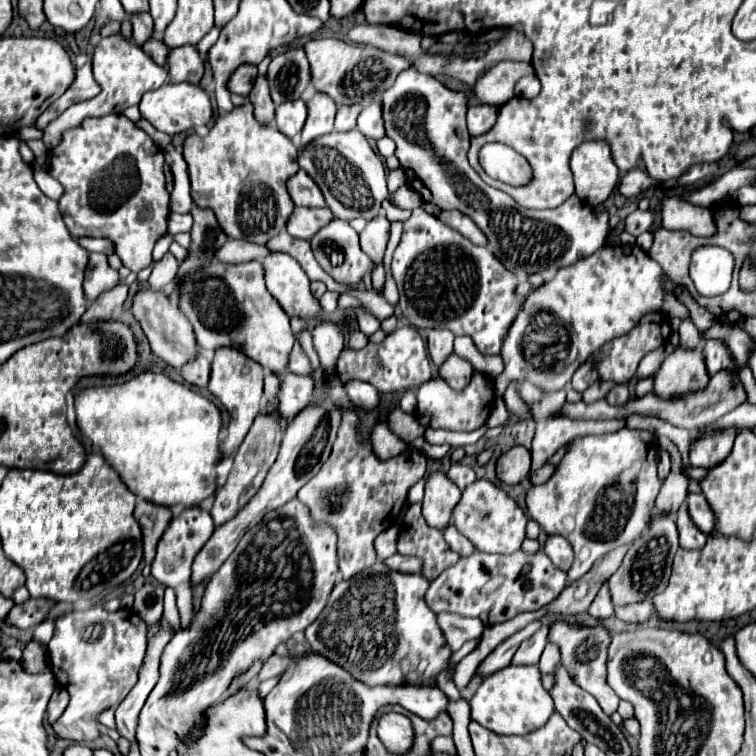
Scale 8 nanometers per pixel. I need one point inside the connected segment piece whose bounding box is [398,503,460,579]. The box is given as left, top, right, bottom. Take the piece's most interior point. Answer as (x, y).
(416, 538)

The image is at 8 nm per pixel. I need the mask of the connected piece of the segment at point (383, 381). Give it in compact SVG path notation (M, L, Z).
M410 325L398 327L382 343L368 343L360 351L344 347L344 351L338 359L336 371L338 371L338 379L340 379L342 387L348 381L358 379L358 381L372 383L380 393L404 393L410 389L418 389L432 375L426 345L424 345L420 333Z

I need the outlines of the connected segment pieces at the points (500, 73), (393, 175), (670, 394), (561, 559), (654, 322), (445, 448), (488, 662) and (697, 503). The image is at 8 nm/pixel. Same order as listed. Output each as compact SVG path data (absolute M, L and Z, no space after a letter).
M502 61L500 67L490 67L486 69L476 85L474 85L474 95L488 105L502 105L510 97L514 97L514 87L520 77L534 73L530 63L522 61Z
M400 169L388 171L388 191L394 191L396 193L404 183L406 183L406 177L402 175Z
M676 349L662 361L660 369L654 373L654 393L660 399L674 399L690 391L704 389L704 385L708 385L708 379L710 377L700 349Z
M550 535L548 541L546 541L546 549L544 553L552 559L552 563L562 569L562 571L568 571L572 561L574 561L574 551L570 547L570 543L566 539L562 539L560 535Z
M644 315L628 335L622 335L622 337L606 343L606 347L602 347L602 351L598 351L594 355L594 367L600 375L600 379L612 381L612 383L628 383L634 377L642 357L646 353L658 349L660 345L664 345L668 335L670 335L670 325L664 315Z
M423 437L416 438L410 445L420 449L431 460L440 460L450 451L449 445L430 445Z
M532 621L528 627L524 627L522 631L514 633L514 635L512 635L510 639L506 639L504 643L500 643L500 645L484 659L484 663L480 665L478 673L480 673L482 677L488 677L488 675L492 675L492 673L508 667L510 661L512 661L512 657L514 657L514 653L516 653L516 649L520 647L520 643L522 643L524 639L532 637L540 627L542 627L540 621Z
M702 493L698 495L688 495L688 509L690 509L690 517L694 519L696 527L702 531L702 533L710 533L714 529L714 523L716 523L716 517L706 501L706 497Z

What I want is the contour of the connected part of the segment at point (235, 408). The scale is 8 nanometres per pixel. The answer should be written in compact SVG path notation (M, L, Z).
M220 347L220 349L216 349L214 361L212 361L208 389L212 391L212 395L216 395L220 399L220 403L226 407L226 411L230 415L228 435L222 441L222 453L224 453L224 457L230 457L238 449L238 445L246 437L246 433L248 433L254 417L260 411L262 385L264 385L262 381L264 381L264 369L262 369L262 365L256 363L254 359L246 357L240 349L234 349L234 347Z

